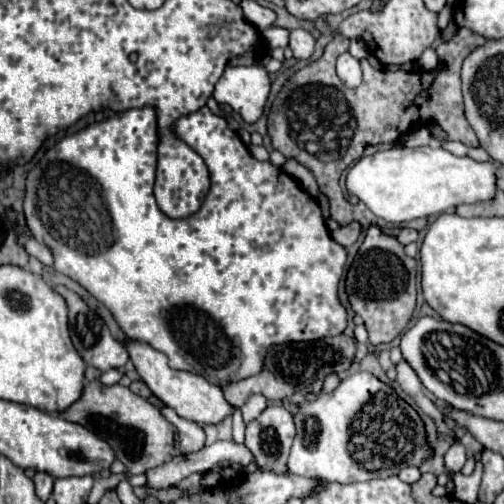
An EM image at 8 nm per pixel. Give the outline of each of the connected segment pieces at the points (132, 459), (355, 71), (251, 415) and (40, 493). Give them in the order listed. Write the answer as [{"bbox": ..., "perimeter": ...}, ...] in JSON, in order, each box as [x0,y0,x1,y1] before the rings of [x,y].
[{"bbox":[59,379,179,475],"perimeter":[[[99,379],[85,383],[83,395],[59,415],[65,421],[93,431],[97,437],[109,443],[115,457],[127,467],[127,475],[145,473],[149,467],[167,463],[179,453],[175,427],[169,425],[159,409],[155,409],[147,399],[135,395],[129,387],[123,387],[119,383],[111,387],[103,385]]]},{"bbox":[337,53,361,87],"perimeter":[[[349,53],[339,55],[339,59],[337,59],[337,75],[339,75],[339,79],[347,87],[357,87],[361,83],[361,67],[359,67],[359,61],[355,57],[351,57]]]},{"bbox":[241,393,267,423],"perimeter":[[[255,393],[255,395],[251,395],[247,401],[245,401],[245,405],[241,407],[241,411],[243,411],[243,419],[245,419],[245,423],[249,423],[249,421],[253,421],[263,409],[267,407],[267,399],[263,397],[263,395],[259,395],[259,393]]]},{"bbox":[33,473,53,501],"perimeter":[[[35,473],[33,477],[33,483],[35,483],[35,491],[37,491],[37,497],[41,501],[47,501],[51,497],[51,491],[53,491],[53,477],[49,473]]]}]

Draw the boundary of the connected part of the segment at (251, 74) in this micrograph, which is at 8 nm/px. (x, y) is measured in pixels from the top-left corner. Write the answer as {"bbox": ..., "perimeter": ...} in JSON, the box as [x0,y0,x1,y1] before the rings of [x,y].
{"bbox":[213,65,269,123],"perimeter":[[[227,65],[215,85],[213,97],[217,103],[227,103],[247,123],[255,123],[265,107],[269,95],[269,73],[257,65]]]}

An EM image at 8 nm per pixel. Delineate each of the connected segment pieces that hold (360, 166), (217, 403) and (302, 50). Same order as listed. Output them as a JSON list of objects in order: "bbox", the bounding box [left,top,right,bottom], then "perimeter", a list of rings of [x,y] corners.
[{"bbox":[347,145,497,223],"perimeter":[[[439,145],[427,147],[393,147],[389,151],[377,151],[365,155],[353,163],[347,173],[347,193],[355,195],[367,205],[367,209],[387,223],[403,223],[419,217],[439,215],[451,211],[463,203],[479,203],[493,199],[497,185],[493,161],[477,163],[471,157],[457,157]]]},{"bbox":[123,339,233,425],"perimeter":[[[125,339],[123,345],[125,345],[137,373],[147,383],[147,387],[153,391],[153,395],[159,397],[167,407],[175,409],[179,417],[195,421],[199,425],[207,425],[207,423],[219,423],[221,419],[225,419],[227,415],[233,413],[233,407],[229,407],[229,403],[225,403],[225,397],[221,395],[221,387],[209,383],[205,377],[189,373],[189,371],[171,369],[167,363],[167,355],[153,349],[147,343],[141,343],[135,339]]]},{"bbox":[289,29,315,59],"perimeter":[[[293,29],[289,31],[289,47],[295,59],[309,59],[315,47],[315,39],[305,29]]]}]

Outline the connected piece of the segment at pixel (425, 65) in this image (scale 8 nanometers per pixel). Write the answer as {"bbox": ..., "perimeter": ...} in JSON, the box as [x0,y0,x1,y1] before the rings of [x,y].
{"bbox":[417,47,439,71],"perimeter":[[[431,47],[425,49],[423,55],[419,57],[417,65],[419,65],[421,71],[433,71],[433,69],[437,69],[437,65],[439,65],[439,57],[437,57],[435,49],[431,49]]]}

